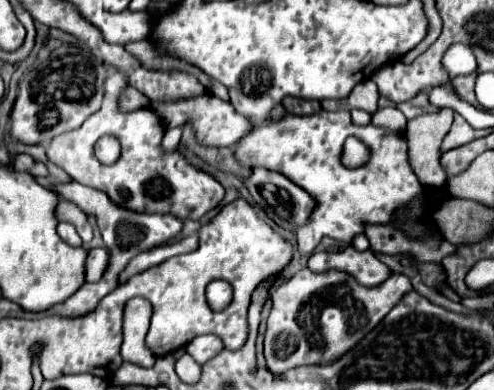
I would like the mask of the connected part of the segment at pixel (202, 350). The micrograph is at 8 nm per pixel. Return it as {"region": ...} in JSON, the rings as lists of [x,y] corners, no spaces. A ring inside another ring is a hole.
{"region":[[[201,335],[195,337],[189,345],[187,345],[187,353],[197,361],[197,363],[207,363],[209,359],[213,359],[219,351],[223,349],[223,341],[219,341],[215,335]]]}

